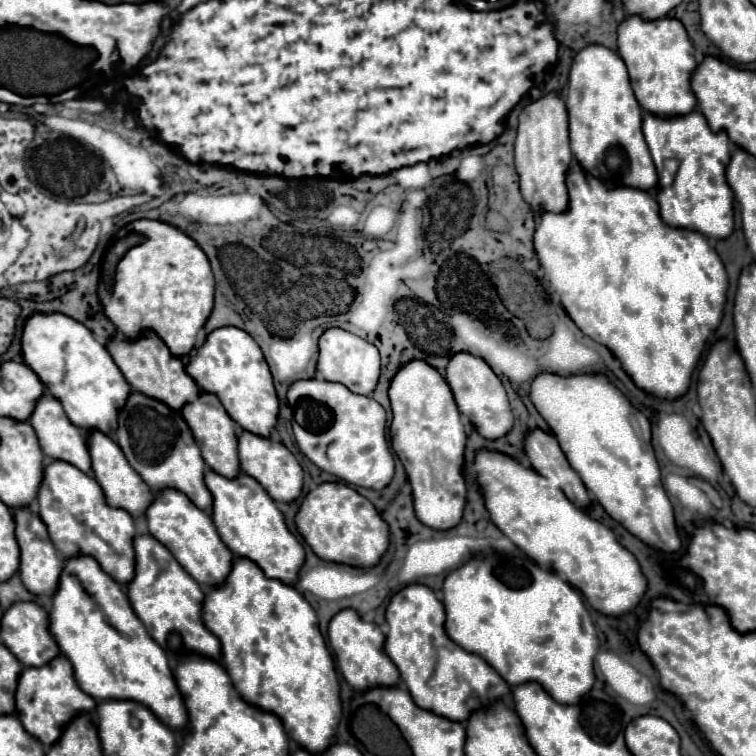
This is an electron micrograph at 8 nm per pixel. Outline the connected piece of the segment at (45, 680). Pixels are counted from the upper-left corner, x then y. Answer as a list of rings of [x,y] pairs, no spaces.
[[[58,655],[44,667],[26,667],[20,675],[16,689],[16,715],[20,717],[24,729],[34,735],[44,747],[56,743],[66,729],[66,725],[80,713],[90,713],[96,709],[96,699],[88,697],[74,681],[72,663]]]

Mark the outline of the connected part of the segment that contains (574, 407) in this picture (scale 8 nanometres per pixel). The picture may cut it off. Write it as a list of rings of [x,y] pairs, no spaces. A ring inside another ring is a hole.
[[[540,373],[532,381],[530,401],[550,425],[572,469],[614,521],[664,553],[682,547],[650,443],[650,423],[604,375],[558,377]]]

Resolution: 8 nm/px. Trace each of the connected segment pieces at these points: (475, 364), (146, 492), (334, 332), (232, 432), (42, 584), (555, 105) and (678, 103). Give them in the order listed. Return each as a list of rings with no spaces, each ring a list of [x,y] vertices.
[[[456,353],[448,367],[446,367],[446,383],[450,385],[454,393],[454,401],[462,415],[470,419],[470,423],[476,427],[476,431],[486,439],[500,439],[512,429],[512,411],[506,397],[506,391],[502,387],[502,381],[494,371],[488,367],[486,361],[470,355],[470,353]]]
[[[92,431],[90,433],[88,449],[90,449],[90,457],[92,457],[94,477],[100,483],[100,487],[104,489],[104,495],[106,495],[108,505],[110,507],[116,507],[116,509],[124,509],[132,517],[144,517],[146,509],[154,501],[154,495],[152,495],[150,487],[142,481],[142,477],[128,465],[122,449],[108,435],[104,435],[100,431]]]
[[[328,329],[320,337],[320,359],[318,359],[318,375],[326,381],[336,381],[346,385],[352,393],[358,395],[370,395],[378,383],[380,377],[380,355],[378,349],[360,339],[358,335],[352,335],[344,329]]]
[[[202,393],[196,401],[184,405],[182,415],[194,433],[194,439],[202,451],[206,465],[212,471],[216,471],[218,475],[222,475],[226,479],[234,479],[240,473],[240,461],[238,461],[238,453],[236,453],[238,431],[236,431],[236,423],[228,417],[226,409],[220,405],[218,397],[212,393]]]
[[[30,507],[16,511],[14,519],[16,519],[16,539],[18,539],[18,545],[20,545],[20,551],[22,551],[18,573],[24,581],[24,587],[34,595],[52,597],[58,589],[58,579],[60,579],[60,573],[62,573],[62,567],[64,567],[64,559],[60,557],[60,553],[56,553],[56,549],[54,549],[54,545],[48,537],[48,531],[44,529],[44,523],[40,521],[40,517],[36,517],[30,511]]]
[[[558,93],[544,95],[536,103],[524,107],[524,111],[520,113],[514,153],[516,171],[520,177],[520,191],[532,211],[538,213],[540,209],[544,209],[552,213],[564,213],[568,207],[566,171],[572,161],[572,151],[568,143],[568,113]]]
[[[636,15],[628,17],[618,27],[618,55],[628,67],[634,95],[646,113],[666,119],[688,115],[696,109],[696,97],[690,89],[690,77],[696,69],[694,47],[678,19],[644,21]]]

